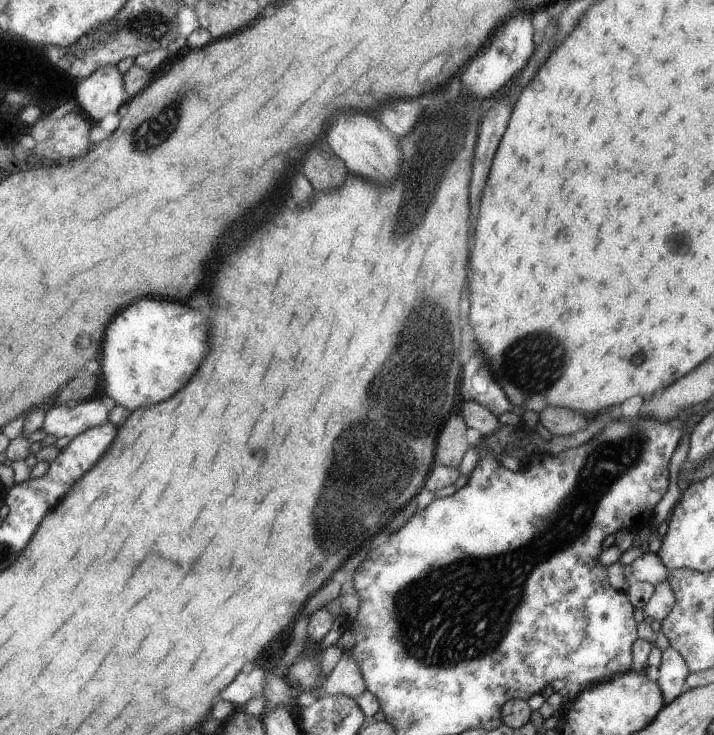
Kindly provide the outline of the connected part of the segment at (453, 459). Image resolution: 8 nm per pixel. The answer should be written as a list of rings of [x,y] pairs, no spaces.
[[[454,414],[444,431],[440,432],[439,440],[436,440],[436,464],[457,468],[463,460],[466,452],[471,448],[466,438],[468,429],[464,418]]]

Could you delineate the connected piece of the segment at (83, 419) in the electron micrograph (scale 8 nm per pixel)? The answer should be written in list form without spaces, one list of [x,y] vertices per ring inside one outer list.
[[[102,395],[86,400],[76,406],[53,405],[46,411],[43,430],[54,434],[58,439],[74,439],[78,434],[87,432],[100,424],[105,424],[114,406],[108,406],[108,400]]]

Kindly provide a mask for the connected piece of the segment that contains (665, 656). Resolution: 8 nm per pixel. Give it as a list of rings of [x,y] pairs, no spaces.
[[[668,647],[662,651],[657,683],[668,702],[682,694],[686,677],[690,673],[691,670],[675,648]]]

